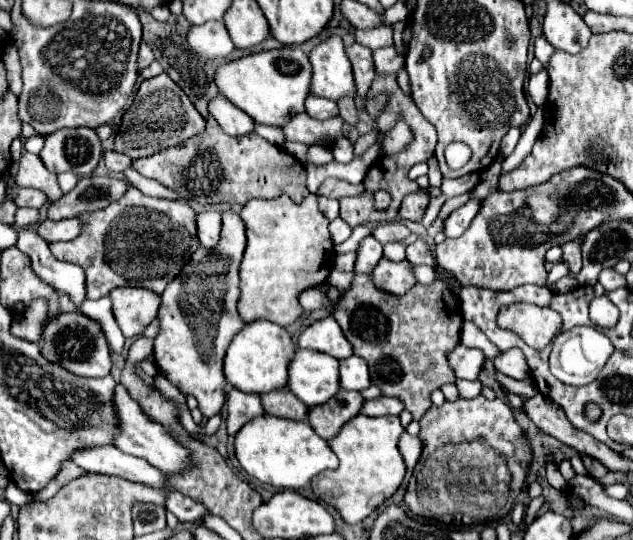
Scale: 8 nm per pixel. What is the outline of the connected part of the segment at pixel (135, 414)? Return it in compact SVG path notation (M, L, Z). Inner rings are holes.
M117 384L117 392L113 396L113 402L117 404L117 420L121 418L121 432L117 432L117 440L113 440L115 448L119 448L121 452L127 452L127 454L133 454L133 456L139 456L139 458L145 458L149 464L153 464L155 468L163 470L163 472L177 472L181 468L185 468L189 462L191 462L191 456L189 452L179 446L167 432L165 428L161 428L161 424L149 420L139 404L127 394L127 390Z

